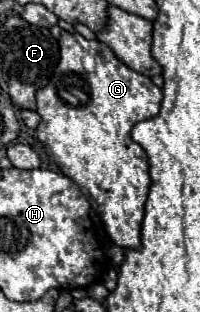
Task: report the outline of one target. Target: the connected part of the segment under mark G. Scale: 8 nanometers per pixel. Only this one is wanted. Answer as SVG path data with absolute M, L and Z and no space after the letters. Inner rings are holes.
M62 32L60 62L50 84L38 90L36 102L36 112L42 116L36 132L50 158L80 186L100 214L110 240L120 248L140 250L140 226L152 180L146 152L130 138L130 130L136 122L158 114L162 90L148 76L122 64L106 44ZM86 54L96 62L94 72L86 72L82 66Z

